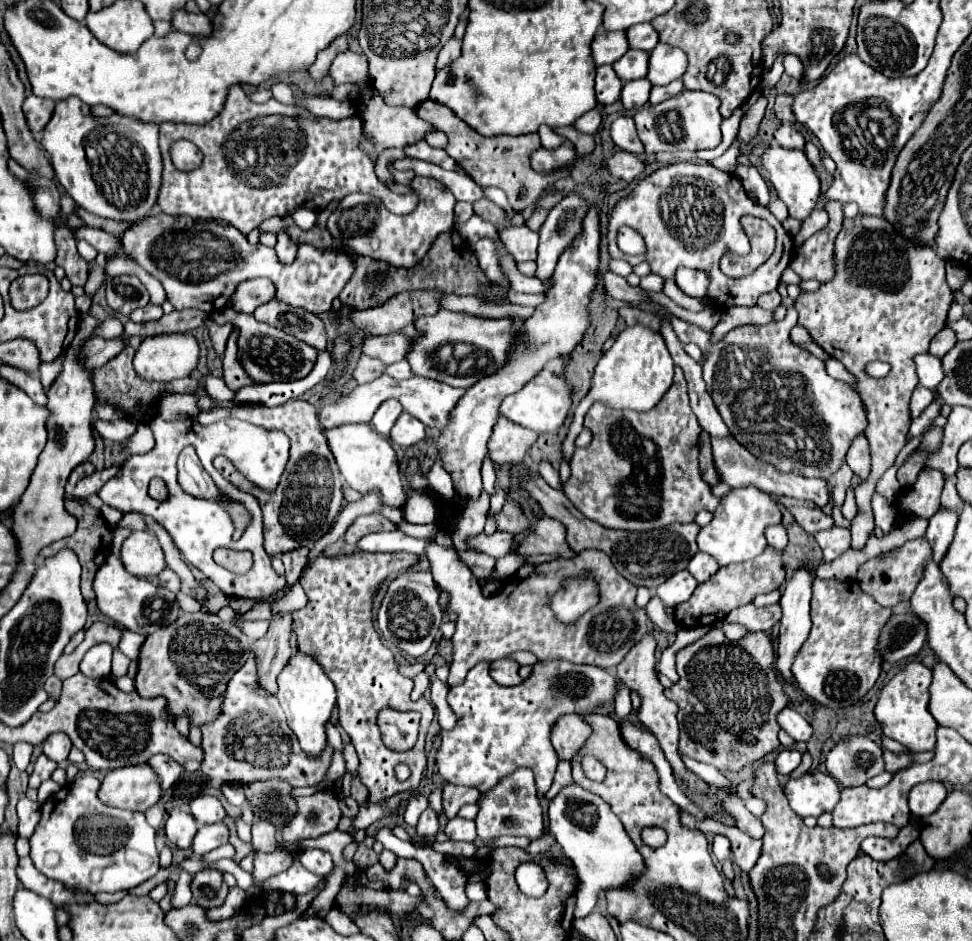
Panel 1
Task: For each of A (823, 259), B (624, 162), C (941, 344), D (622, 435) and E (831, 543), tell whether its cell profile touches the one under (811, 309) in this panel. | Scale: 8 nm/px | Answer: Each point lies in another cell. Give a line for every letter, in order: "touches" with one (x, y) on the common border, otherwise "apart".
A: touches (834, 253)
B: apart
C: touches (933, 337)
D: apart
E: touches (851, 537)

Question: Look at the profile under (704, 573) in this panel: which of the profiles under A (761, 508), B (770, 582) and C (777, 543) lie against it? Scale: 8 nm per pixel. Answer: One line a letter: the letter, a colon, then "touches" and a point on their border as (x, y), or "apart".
A: touches (712, 556)
B: touches (711, 576)
C: apart

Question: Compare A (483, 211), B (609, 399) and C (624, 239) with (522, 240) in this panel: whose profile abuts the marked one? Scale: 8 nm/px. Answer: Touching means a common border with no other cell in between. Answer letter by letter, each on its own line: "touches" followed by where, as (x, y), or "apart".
A: touches (511, 226)
B: apart
C: apart

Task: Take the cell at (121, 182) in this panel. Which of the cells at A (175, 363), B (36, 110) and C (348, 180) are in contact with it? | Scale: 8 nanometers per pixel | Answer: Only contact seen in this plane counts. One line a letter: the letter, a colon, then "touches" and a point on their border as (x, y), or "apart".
A: apart
B: touches (49, 120)
C: touches (162, 165)

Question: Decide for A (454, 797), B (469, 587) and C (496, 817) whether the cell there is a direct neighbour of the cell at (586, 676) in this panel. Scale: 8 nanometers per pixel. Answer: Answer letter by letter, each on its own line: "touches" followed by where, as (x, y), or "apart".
A: touches (464, 786)
B: touches (577, 664)
C: touches (512, 773)

